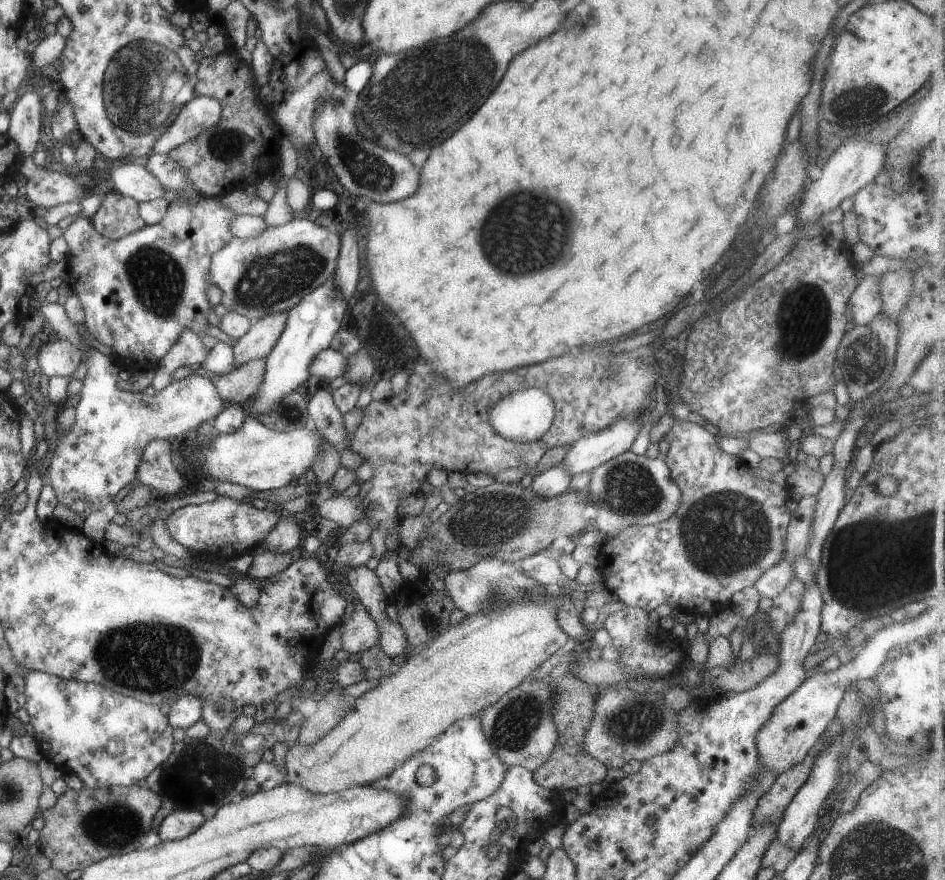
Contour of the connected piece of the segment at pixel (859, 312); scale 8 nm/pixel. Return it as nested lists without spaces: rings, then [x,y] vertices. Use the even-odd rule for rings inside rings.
[[[875,275],[864,276],[850,294],[848,302],[854,325],[866,325],[880,312],[882,298],[878,280],[879,277]]]

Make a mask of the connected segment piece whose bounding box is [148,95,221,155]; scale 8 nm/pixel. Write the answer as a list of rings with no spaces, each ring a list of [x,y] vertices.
[[[199,95],[181,107],[180,113],[167,130],[155,141],[148,153],[163,153],[175,148],[182,142],[191,140],[200,132],[215,126],[220,120],[219,98]]]

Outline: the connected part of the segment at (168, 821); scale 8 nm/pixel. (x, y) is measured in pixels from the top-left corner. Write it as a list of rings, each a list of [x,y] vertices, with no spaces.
[[[170,811],[159,823],[156,834],[161,841],[177,840],[197,830],[205,821],[199,811]]]

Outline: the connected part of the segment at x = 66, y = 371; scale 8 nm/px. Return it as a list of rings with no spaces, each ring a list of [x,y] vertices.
[[[50,338],[37,351],[40,371],[47,377],[69,378],[80,362],[80,350],[66,339]]]

